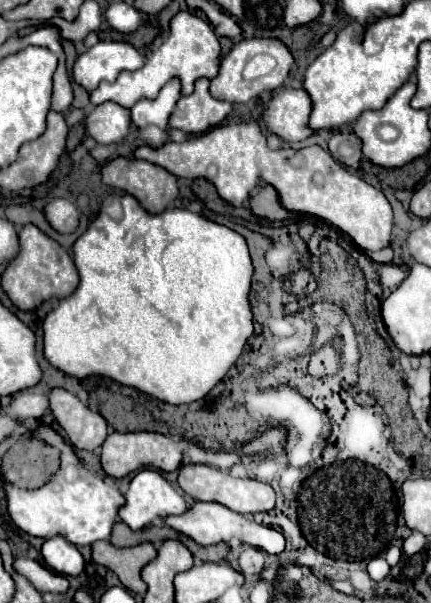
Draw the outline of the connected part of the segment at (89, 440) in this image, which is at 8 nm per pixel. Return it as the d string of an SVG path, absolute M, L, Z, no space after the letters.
M54 389L50 393L50 409L76 449L96 451L104 443L108 435L104 417L90 411L76 395L66 389Z

